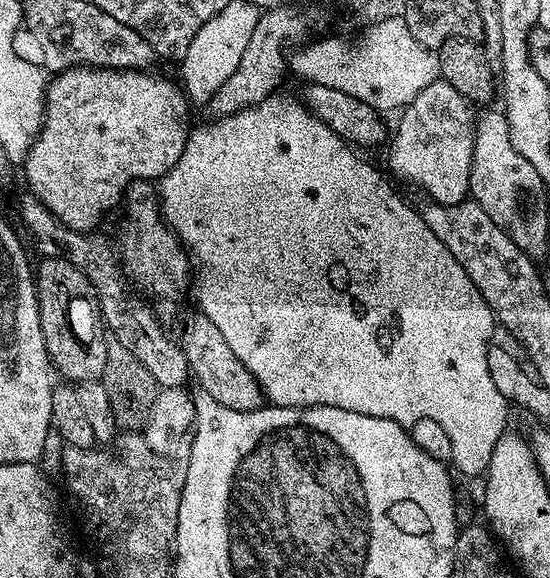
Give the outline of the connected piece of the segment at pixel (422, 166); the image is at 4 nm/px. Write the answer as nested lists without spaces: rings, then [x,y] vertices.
[[[438,80],[422,89],[407,106],[403,107],[401,114],[403,118],[399,122],[399,127],[394,127],[393,137],[390,139],[391,155],[387,162],[391,165],[391,170],[403,182],[412,182],[419,190],[424,190],[428,194],[432,203],[441,206],[458,206],[460,202],[468,197],[471,185],[469,176],[471,175],[471,161],[473,160],[473,122],[469,117],[466,118],[469,103],[467,99],[457,92],[447,82]]]

